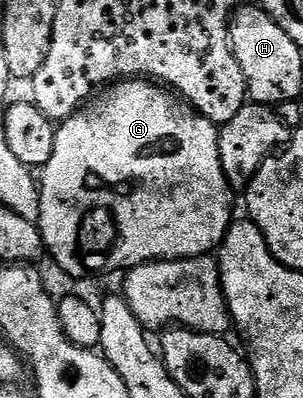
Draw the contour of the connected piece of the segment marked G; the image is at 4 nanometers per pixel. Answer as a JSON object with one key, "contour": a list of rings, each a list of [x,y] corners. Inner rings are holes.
{"contour":[[[123,78],[103,87],[93,98],[85,101],[78,111],[57,125],[52,146],[52,158],[41,169],[40,216],[38,228],[42,231],[45,251],[70,276],[82,280],[85,276],[98,276],[101,272],[114,272],[117,268],[129,270],[150,261],[184,260],[213,253],[230,229],[230,195],[232,189],[220,162],[218,150],[219,125],[198,115],[181,96],[146,78]]]}

